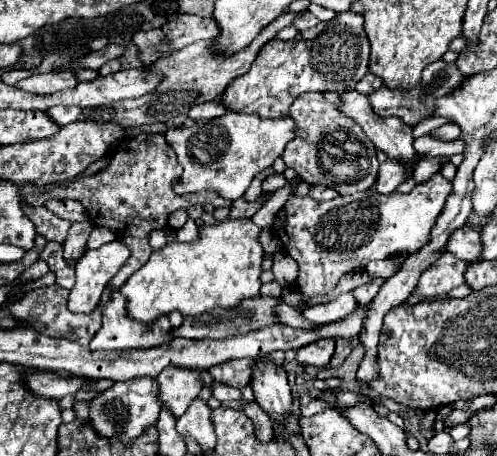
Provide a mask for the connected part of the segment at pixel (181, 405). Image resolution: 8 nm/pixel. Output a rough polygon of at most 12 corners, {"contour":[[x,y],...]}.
{"contour":[[163,369],[161,405],[181,417],[203,389],[201,373]]}

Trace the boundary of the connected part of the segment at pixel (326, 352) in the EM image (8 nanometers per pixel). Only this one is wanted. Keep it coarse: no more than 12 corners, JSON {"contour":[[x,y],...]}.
{"contour":[[321,339],[297,351],[303,365],[325,367],[335,351],[335,339]]}

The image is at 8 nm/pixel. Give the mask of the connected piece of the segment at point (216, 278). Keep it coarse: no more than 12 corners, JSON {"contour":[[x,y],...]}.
{"contour":[[251,219],[201,225],[121,287],[149,325],[257,297],[265,255]]}

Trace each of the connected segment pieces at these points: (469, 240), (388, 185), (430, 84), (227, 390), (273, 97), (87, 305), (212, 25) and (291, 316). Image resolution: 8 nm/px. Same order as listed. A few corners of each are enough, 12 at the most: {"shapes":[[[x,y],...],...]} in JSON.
{"shapes":[[[457,229],[447,251],[467,263],[481,257],[479,231]],[[385,161],[375,191],[391,193],[405,181],[405,165]],[[455,63],[425,67],[413,89],[379,89],[369,95],[379,117],[405,125],[433,117],[437,97],[465,81]],[[211,383],[213,397],[223,401],[241,399],[241,391]],[[361,13],[315,39],[269,41],[221,101],[263,119],[369,71]],[[119,241],[89,249],[75,265],[67,309],[93,313],[127,259]],[[181,15],[163,27],[169,43],[157,49],[179,51],[217,37],[217,21]],[[281,303],[279,321],[299,329],[317,329],[301,311]]]}

